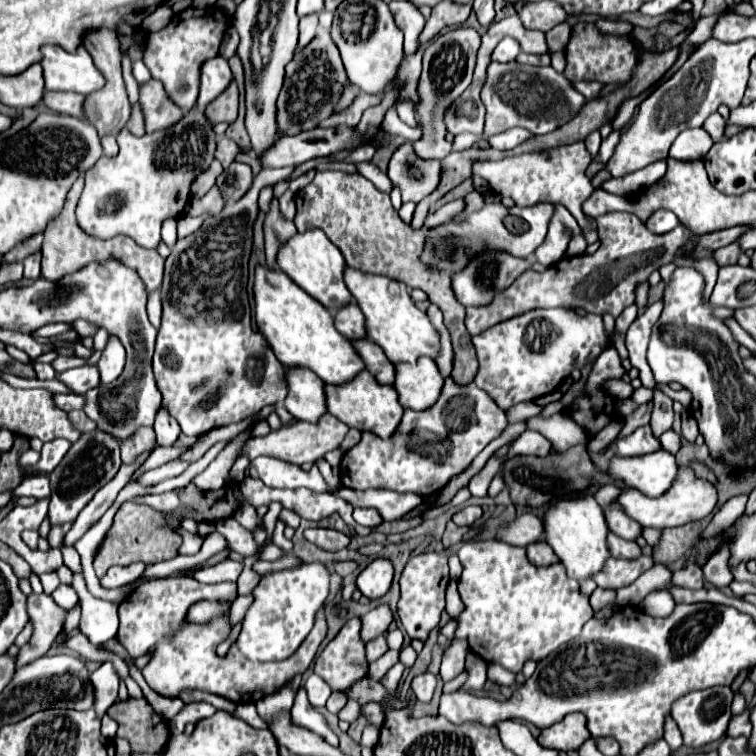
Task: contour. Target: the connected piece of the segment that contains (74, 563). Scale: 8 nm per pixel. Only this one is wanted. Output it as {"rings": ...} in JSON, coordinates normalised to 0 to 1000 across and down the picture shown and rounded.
{"rings":[[[82,725],[85,733],[85,746],[95,751],[95,757],[108,757],[108,746],[106,746],[106,735],[98,725]]]}

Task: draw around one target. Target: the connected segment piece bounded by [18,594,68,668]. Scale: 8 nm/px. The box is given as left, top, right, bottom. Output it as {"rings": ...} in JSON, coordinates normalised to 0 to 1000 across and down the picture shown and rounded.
{"rings":[[[40,786],[37,810],[40,820],[45,823],[45,841],[34,854],[26,857],[24,884],[58,868],[90,817],[90,807],[71,799],[71,791],[66,786]]]}

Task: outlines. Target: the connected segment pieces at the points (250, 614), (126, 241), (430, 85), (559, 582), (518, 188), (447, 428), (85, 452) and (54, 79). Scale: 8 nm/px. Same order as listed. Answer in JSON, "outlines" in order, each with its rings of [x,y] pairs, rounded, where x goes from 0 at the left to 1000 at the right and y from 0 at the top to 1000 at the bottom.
{"outlines":[[[[399,743],[386,751],[354,757],[333,780],[336,796],[331,799],[312,847],[315,860],[328,873],[368,876],[384,870],[418,823],[421,807],[437,786],[437,754],[426,743]]],[[[103,235],[95,246],[95,251],[90,254],[90,265],[85,270],[82,286],[77,286],[77,291],[71,291],[71,296],[66,296],[66,302],[61,302],[58,307],[58,323],[56,323],[56,365],[66,373],[77,373],[82,370],[87,362],[98,362],[103,357],[108,357],[111,352],[116,352],[119,347],[138,347],[138,344],[156,344],[164,352],[175,354],[183,360],[183,365],[188,368],[188,373],[193,376],[193,386],[204,386],[214,381],[214,370],[217,370],[217,341],[206,333],[206,331],[193,331],[193,328],[183,328],[183,323],[177,317],[172,317],[172,312],[151,312],[146,317],[135,317],[127,312],[114,310],[103,294],[101,294],[101,272],[106,265],[106,257],[111,251],[111,235]]],[[[606,34],[601,40],[582,45],[561,66],[561,93],[553,114],[558,127],[558,138],[553,140],[553,148],[558,153],[561,183],[553,185],[548,193],[553,206],[558,206],[561,212],[585,212],[595,204],[595,190],[587,185],[590,167],[585,161],[585,153],[590,143],[614,122],[614,116],[622,114],[632,61],[635,61],[635,45],[622,34]]],[[[664,714],[614,717],[614,722],[606,730],[606,738],[614,751],[606,767],[606,780],[616,804],[608,815],[601,817],[601,823],[606,825],[601,844],[616,847],[627,865],[635,865],[646,876],[661,878],[669,886],[688,889],[693,876],[720,873],[728,862],[741,860],[754,847],[767,841],[770,828],[786,815],[778,791],[767,786],[765,767],[754,765],[743,746],[733,746],[728,751],[712,751],[701,746],[696,738],[696,725],[677,722]]],[[[770,188],[754,190],[754,193],[741,193],[730,196],[722,201],[704,201],[704,204],[690,204],[690,206],[677,206],[667,209],[659,214],[632,214],[627,217],[627,230],[638,233],[646,238],[648,249],[664,259],[680,262],[685,272],[706,272],[714,267],[728,267],[728,270],[743,270],[746,275],[754,278],[754,283],[762,288],[767,302],[778,304],[780,291],[770,280],[772,265],[780,262],[786,254],[783,241],[772,230],[780,217],[778,198]]],[[[590,500],[585,529],[563,545],[537,542],[526,571],[516,582],[495,574],[479,574],[479,582],[463,593],[450,614],[452,643],[466,648],[511,646],[521,651],[548,651],[569,656],[587,646],[593,635],[622,616],[622,611],[672,563],[672,550],[632,511],[608,513]]],[[[130,569],[108,574],[108,582],[103,582],[103,587],[95,587],[93,598],[85,603],[79,616],[66,624],[66,643],[69,643],[66,677],[63,677],[66,696],[82,696],[87,690],[98,690],[106,675],[116,667],[116,661],[153,630],[159,614],[161,614],[159,587],[156,582],[151,582],[151,577],[140,577],[138,571]]],[[[58,61],[56,74],[53,85],[61,98],[61,116],[69,122],[101,122],[116,127],[140,114],[138,98],[111,61],[103,61],[95,71],[77,61]]]]}

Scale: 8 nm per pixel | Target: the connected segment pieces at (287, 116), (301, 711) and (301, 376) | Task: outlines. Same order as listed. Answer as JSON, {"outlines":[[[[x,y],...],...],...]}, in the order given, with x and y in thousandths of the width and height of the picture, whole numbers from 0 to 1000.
{"outlines":[[[[431,45],[431,61],[426,53],[421,53],[421,66],[392,66],[386,82],[378,87],[376,114],[368,127],[365,164],[370,180],[392,180],[399,172],[421,169],[426,159],[437,156],[444,148],[444,138],[450,135],[458,111],[463,111],[458,90],[452,85],[447,61],[437,50],[437,45]]],[[[397,907],[397,913],[394,913],[394,918],[392,918],[389,934],[386,934],[386,939],[384,939],[384,950],[386,950],[386,958],[399,960],[399,963],[405,963],[405,966],[413,966],[413,968],[429,974],[429,979],[431,979],[434,984],[447,987],[447,974],[444,974],[442,966],[437,963],[431,947],[413,937],[413,931],[407,929],[405,913],[402,913],[399,907]]],[[[381,487],[381,508],[384,519],[376,529],[381,545],[392,556],[413,558],[418,561],[429,548],[434,548],[431,540],[431,505],[421,503],[415,492],[389,492],[389,487]]]]}

